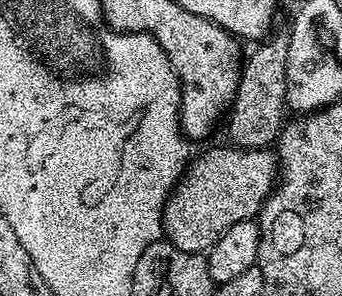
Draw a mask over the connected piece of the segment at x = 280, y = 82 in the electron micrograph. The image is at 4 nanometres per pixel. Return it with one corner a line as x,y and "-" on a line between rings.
273,34
268,37
264,42
258,43
256,45
257,48
253,53
248,53
247,59
244,61
243,67
241,69
241,80
237,84
237,93
233,95
233,102
231,107
227,112
227,120
229,116
229,140
228,143
235,148
241,148
246,152
247,150
259,150
260,148
268,148
272,149
274,145
276,145
277,137
281,134
281,129
283,127
283,121
286,119
285,112
287,113
287,105
285,102
285,95
287,94
287,86
289,83
287,82
287,50
289,49
289,38
288,35
281,34
281,36
277,36
278,34

